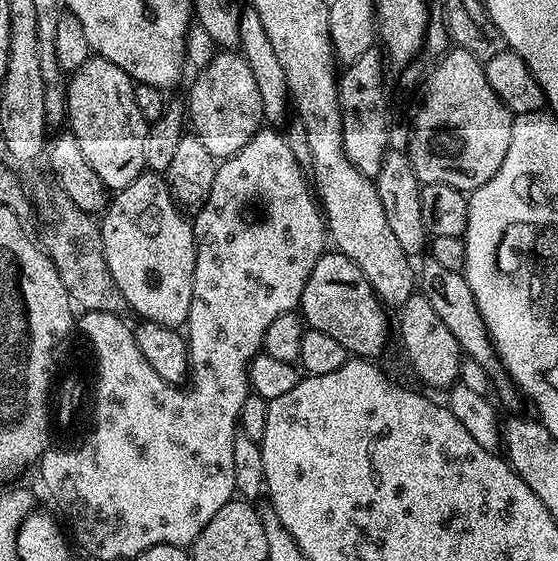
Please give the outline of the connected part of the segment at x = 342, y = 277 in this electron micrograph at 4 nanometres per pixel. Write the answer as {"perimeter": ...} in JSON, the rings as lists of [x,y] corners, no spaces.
{"perimeter":[[[337,251],[323,252],[322,258],[312,267],[312,275],[304,283],[300,302],[300,313],[305,324],[312,329],[332,335],[336,343],[346,348],[347,354],[378,359],[386,349],[386,340],[392,333],[392,321],[386,318],[384,308],[374,288],[364,279],[360,267],[352,263],[343,253]]]}

